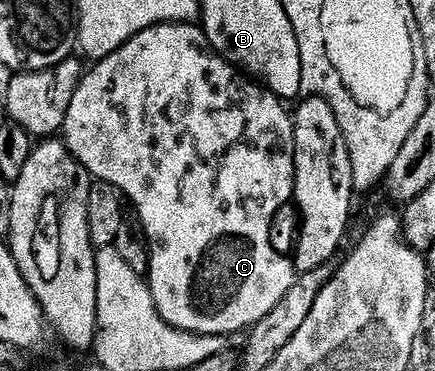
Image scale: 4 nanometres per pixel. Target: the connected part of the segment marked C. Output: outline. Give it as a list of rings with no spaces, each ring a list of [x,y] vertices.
[[[190,22],[187,24],[156,24],[147,30],[143,30],[139,34],[135,34],[135,38],[131,38],[119,50],[115,50],[110,56],[104,56],[102,60],[96,61],[92,65],[93,69],[86,71],[81,77],[81,85],[75,90],[75,98],[71,98],[71,110],[67,110],[67,118],[65,119],[65,127],[63,129],[63,142],[69,147],[71,153],[80,164],[89,171],[90,177],[96,178],[103,183],[109,183],[117,188],[117,191],[123,194],[126,201],[129,200],[137,207],[137,216],[141,219],[139,223],[140,231],[144,233],[144,238],[148,243],[149,249],[149,268],[147,273],[147,283],[155,306],[159,310],[159,314],[170,324],[172,328],[178,328],[184,332],[190,332],[196,336],[224,336],[232,337],[232,332],[244,333],[246,330],[252,329],[253,325],[260,323],[261,320],[267,318],[273,310],[275,310],[287,293],[291,290],[295,281],[295,264],[292,259],[289,260],[285,256],[280,256],[277,253],[277,248],[273,245],[273,240],[269,237],[269,231],[273,228],[273,219],[277,216],[277,211],[284,206],[285,203],[290,203],[293,200],[293,187],[295,186],[295,138],[293,137],[293,117],[286,101],[280,100],[278,96],[269,91],[268,88],[254,82],[244,72],[236,69],[233,65],[228,64],[225,59],[218,54],[209,44],[209,39],[205,37],[204,28],[196,23]]]

